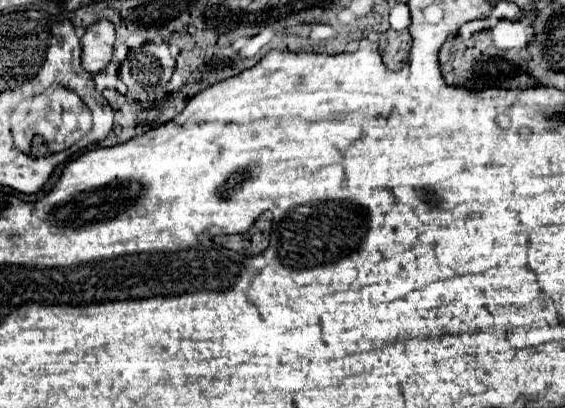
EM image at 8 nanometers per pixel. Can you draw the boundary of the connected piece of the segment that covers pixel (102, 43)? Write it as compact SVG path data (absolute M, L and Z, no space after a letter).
M99 19L97 23L89 25L85 29L85 35L81 37L83 69L87 69L89 73L105 69L111 61L113 43L115 43L115 27L111 21Z

